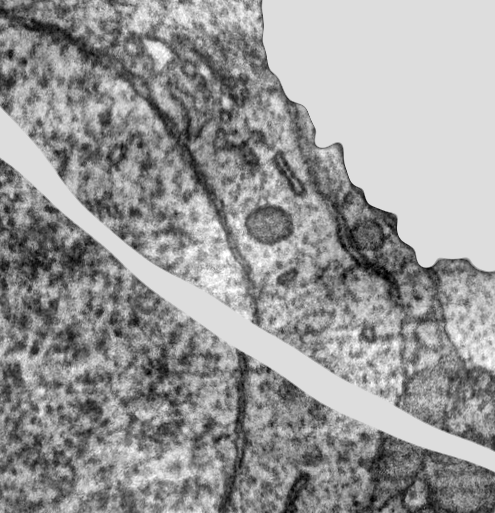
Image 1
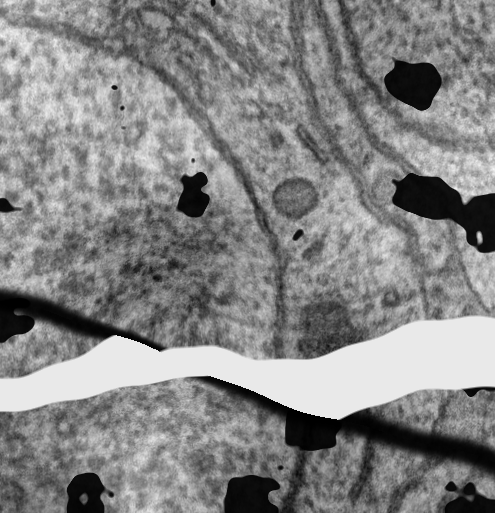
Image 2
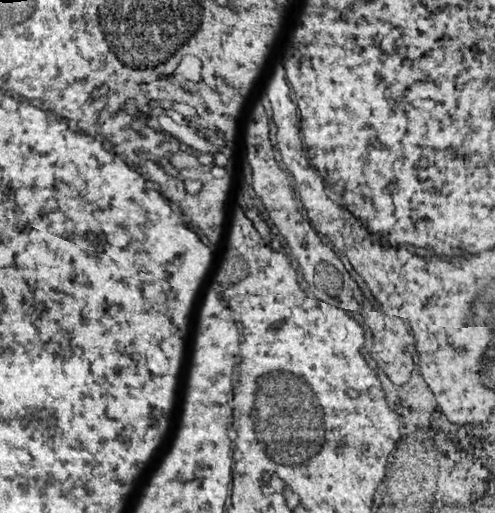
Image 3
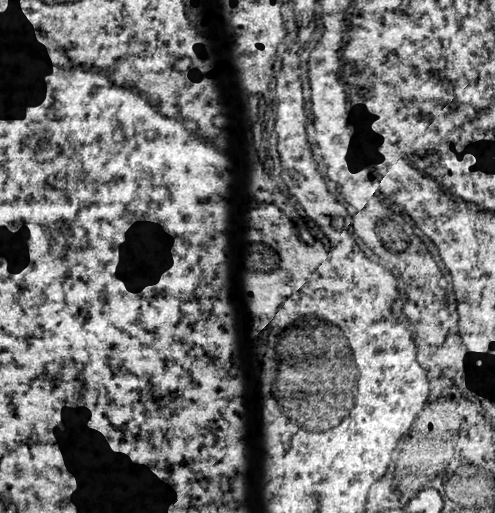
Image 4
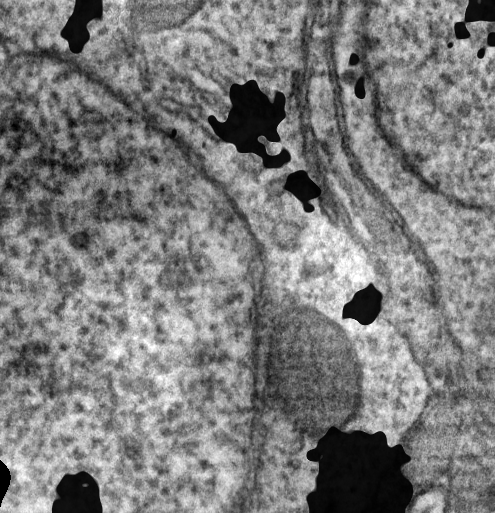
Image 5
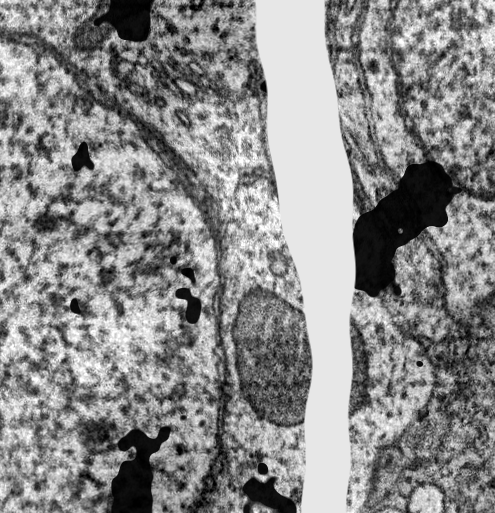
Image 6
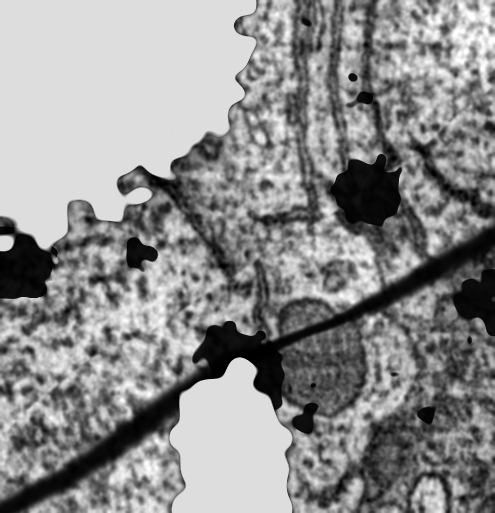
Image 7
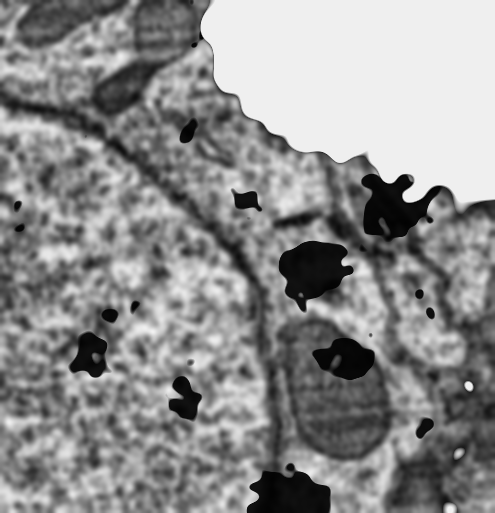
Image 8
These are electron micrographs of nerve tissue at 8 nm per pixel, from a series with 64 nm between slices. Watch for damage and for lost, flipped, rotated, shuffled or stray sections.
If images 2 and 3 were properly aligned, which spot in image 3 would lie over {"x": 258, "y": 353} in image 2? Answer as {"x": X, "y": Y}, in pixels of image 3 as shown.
{"x": 212, "y": 426}

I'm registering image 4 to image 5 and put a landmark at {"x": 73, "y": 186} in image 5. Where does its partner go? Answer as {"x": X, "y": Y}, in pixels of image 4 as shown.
{"x": 99, "y": 201}

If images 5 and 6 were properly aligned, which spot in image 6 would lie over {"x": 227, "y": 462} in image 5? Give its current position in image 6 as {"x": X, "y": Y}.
{"x": 202, "y": 448}

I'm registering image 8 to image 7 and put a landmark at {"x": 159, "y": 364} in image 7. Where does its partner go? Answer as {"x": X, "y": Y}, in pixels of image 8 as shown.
{"x": 162, "y": 382}

